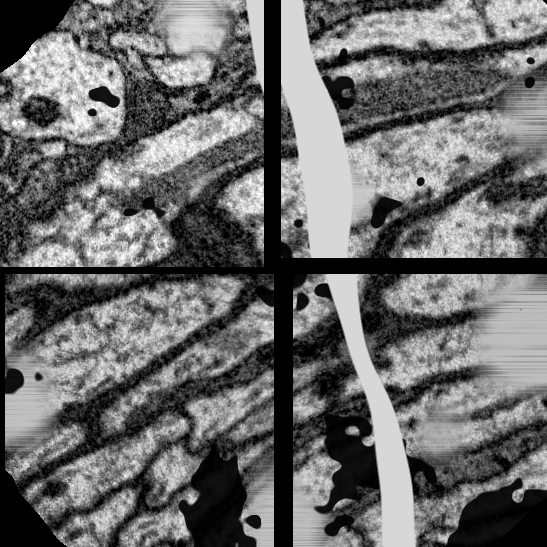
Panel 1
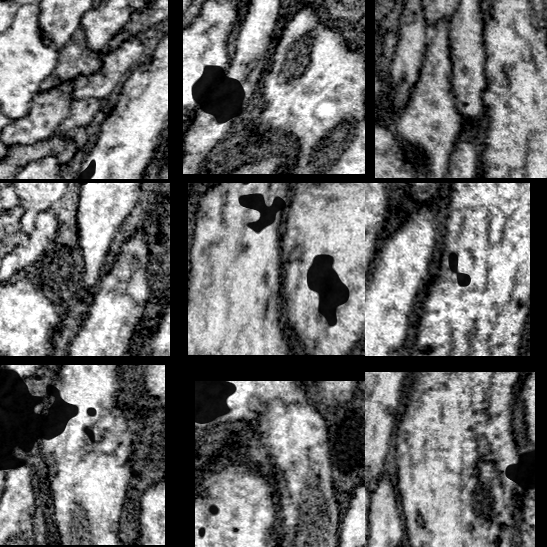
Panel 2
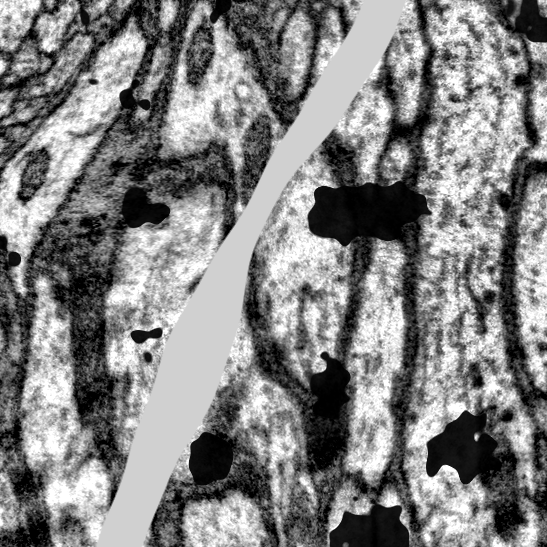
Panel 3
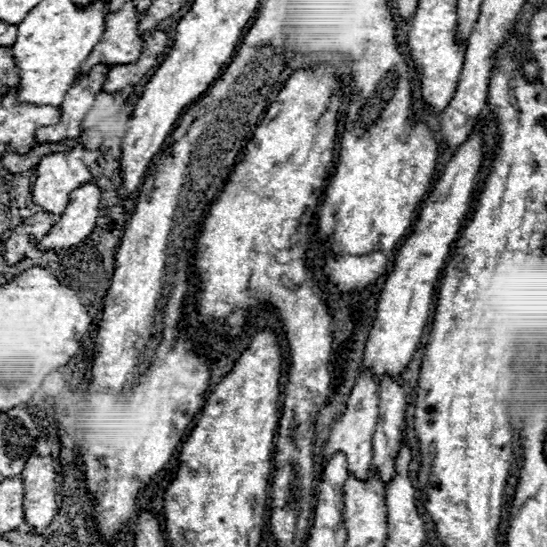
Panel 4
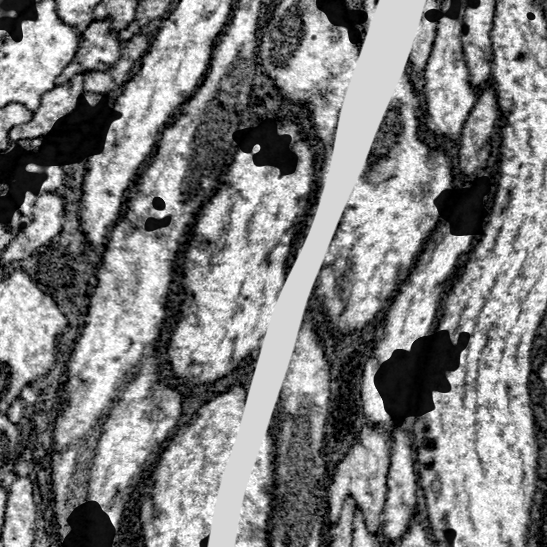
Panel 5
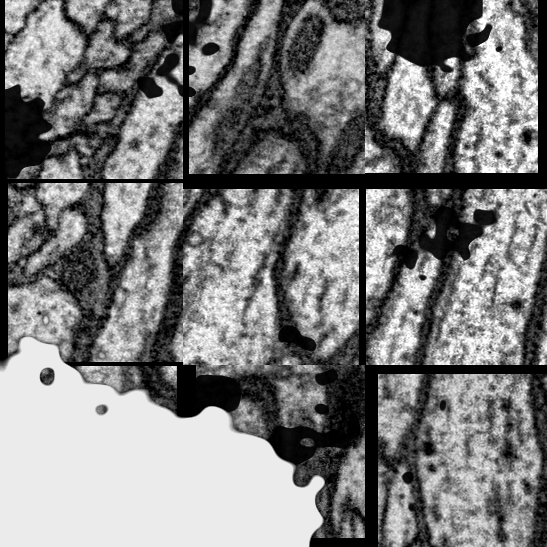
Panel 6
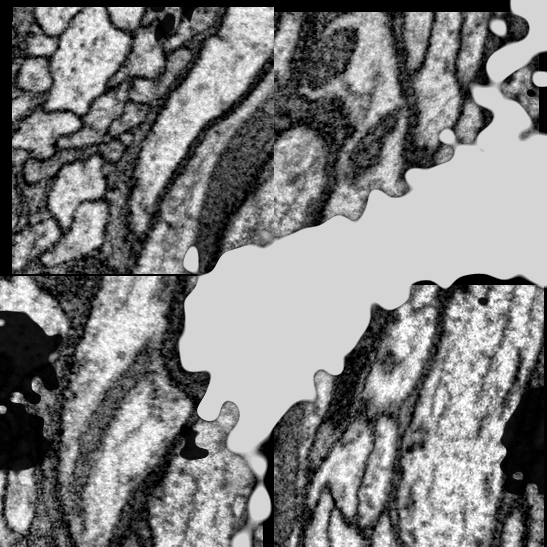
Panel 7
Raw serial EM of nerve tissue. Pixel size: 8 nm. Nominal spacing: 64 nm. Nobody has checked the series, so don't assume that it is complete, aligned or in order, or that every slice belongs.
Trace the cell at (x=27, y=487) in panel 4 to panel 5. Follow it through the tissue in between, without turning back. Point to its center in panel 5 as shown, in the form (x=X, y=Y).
(x=20, y=527)

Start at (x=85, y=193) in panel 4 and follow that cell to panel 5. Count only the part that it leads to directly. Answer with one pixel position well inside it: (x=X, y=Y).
(x=49, y=208)

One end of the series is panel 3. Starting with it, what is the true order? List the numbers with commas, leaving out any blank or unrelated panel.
3, 2, 6, 5, 7, 4, 1

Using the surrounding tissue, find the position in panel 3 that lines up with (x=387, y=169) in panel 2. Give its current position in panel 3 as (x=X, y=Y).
(x=326, y=162)

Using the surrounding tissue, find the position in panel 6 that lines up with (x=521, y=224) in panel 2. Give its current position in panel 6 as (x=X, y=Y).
(x=520, y=235)

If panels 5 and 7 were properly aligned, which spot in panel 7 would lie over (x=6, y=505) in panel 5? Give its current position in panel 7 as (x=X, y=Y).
(x=5, y=487)

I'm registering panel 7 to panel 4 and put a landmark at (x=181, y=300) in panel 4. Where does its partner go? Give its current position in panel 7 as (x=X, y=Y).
(x=178, y=320)

